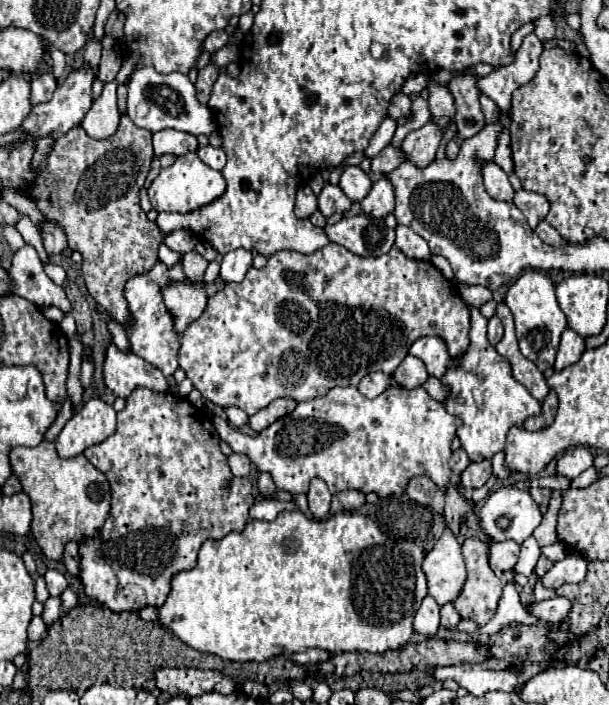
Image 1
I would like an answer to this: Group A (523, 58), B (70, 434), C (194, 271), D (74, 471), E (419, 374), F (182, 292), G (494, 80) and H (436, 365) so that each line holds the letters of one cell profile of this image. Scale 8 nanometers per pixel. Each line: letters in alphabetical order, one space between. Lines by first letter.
A G
B
C
D
E
F
H

